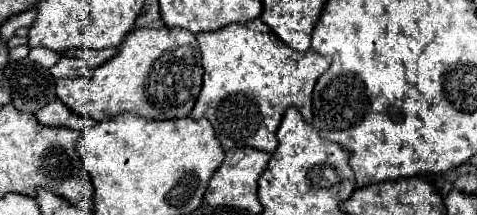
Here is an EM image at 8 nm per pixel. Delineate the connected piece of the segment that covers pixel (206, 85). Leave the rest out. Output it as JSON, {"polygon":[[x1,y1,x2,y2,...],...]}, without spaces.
{"polygon":[[255,18,247,24,231,24,215,32,201,32,197,34,197,42,203,54,203,88,195,102,195,108,191,112,191,118,207,118,219,132,223,148,241,148,251,146,263,152,273,152,277,148,277,128,281,124,281,118,287,110,287,106,297,106,307,122,311,122,311,92,317,82,317,78,329,68,331,58,321,56,313,50,297,52,291,50,287,44,279,40,273,30,261,22,261,18]]}

